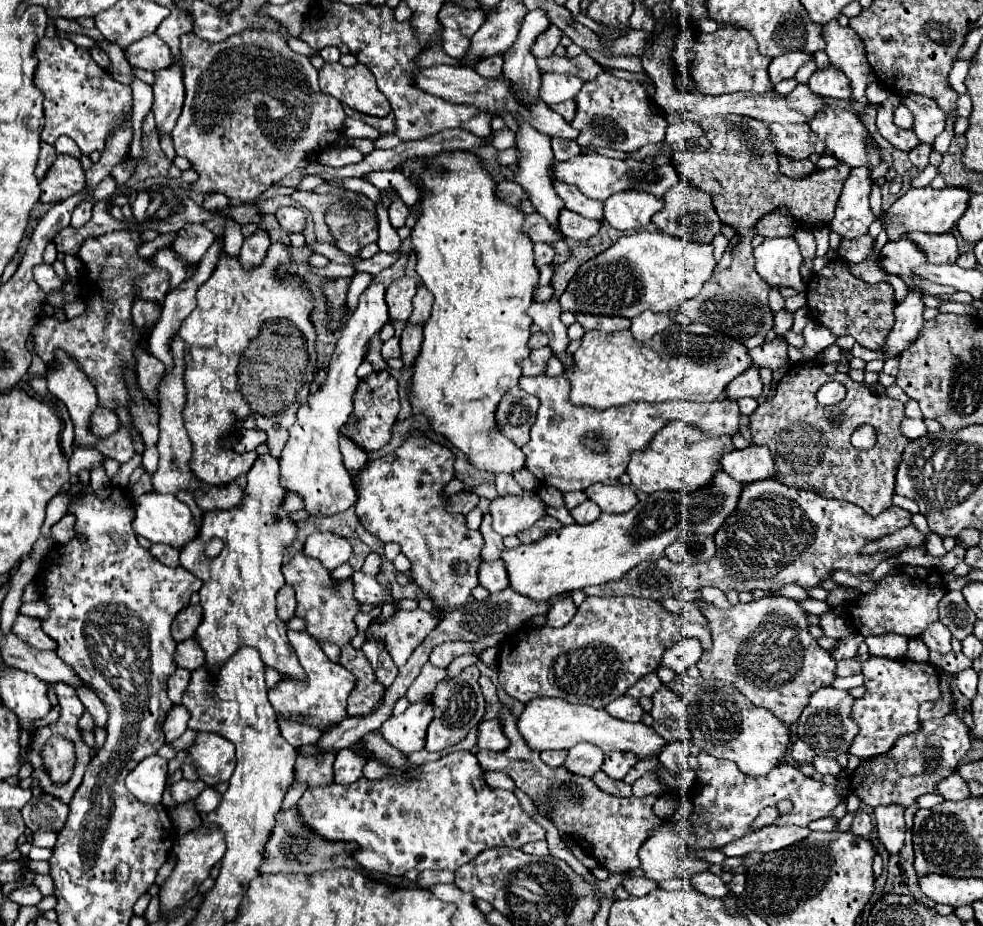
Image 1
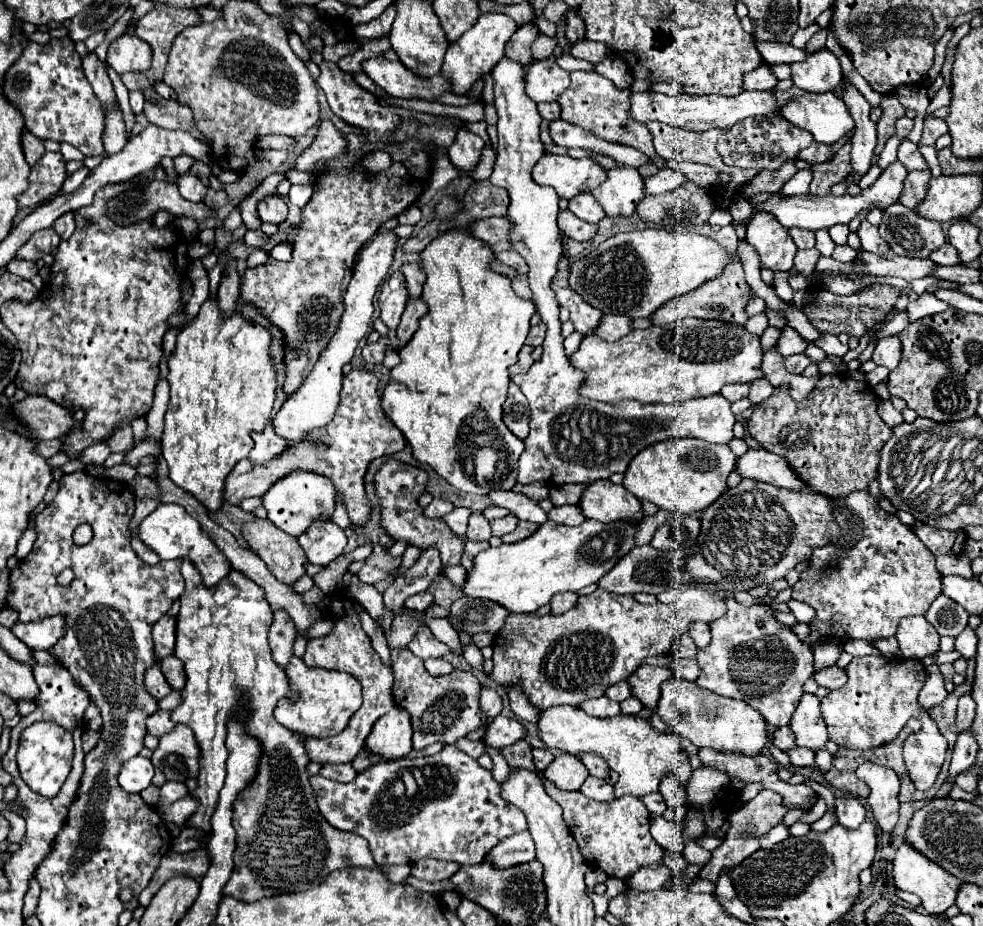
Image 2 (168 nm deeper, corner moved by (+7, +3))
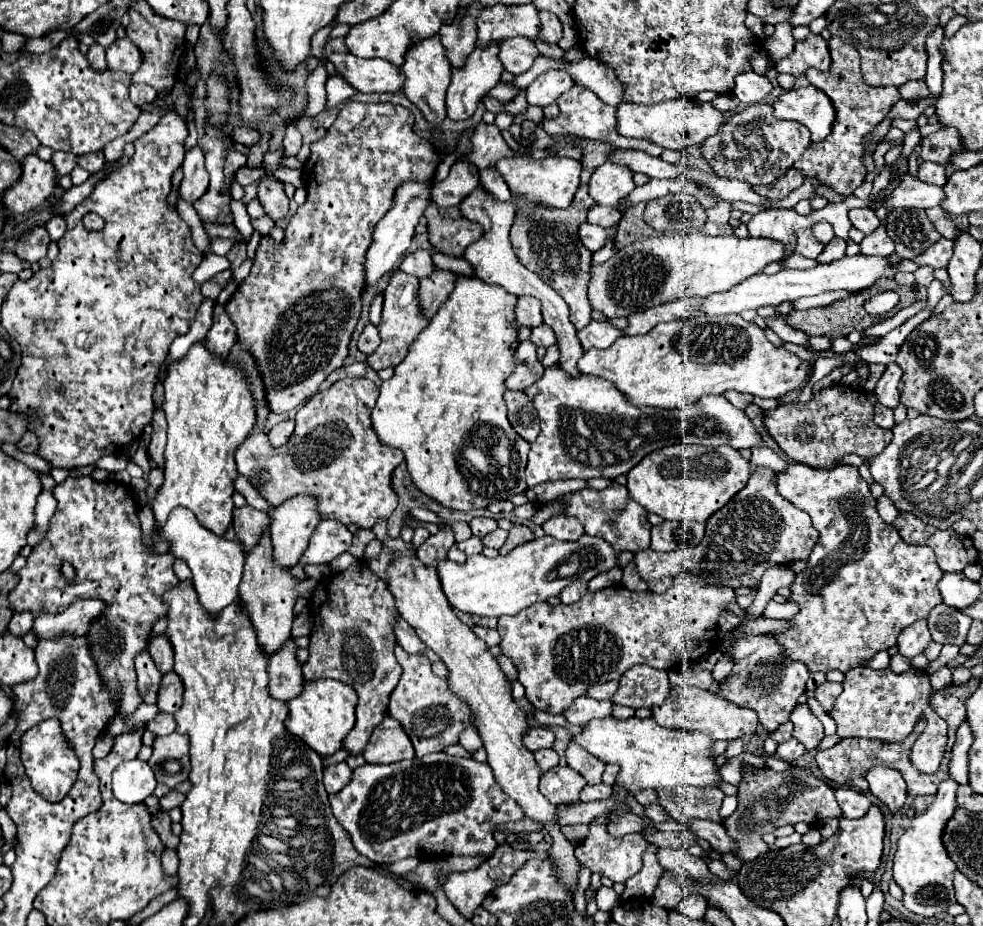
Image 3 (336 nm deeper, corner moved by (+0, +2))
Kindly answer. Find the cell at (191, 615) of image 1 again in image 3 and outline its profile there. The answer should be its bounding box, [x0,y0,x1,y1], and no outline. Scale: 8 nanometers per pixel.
[148,635,174,673]

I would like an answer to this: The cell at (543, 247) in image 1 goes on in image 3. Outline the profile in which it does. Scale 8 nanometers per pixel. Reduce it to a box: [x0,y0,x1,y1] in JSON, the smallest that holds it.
[516,295,542,329]

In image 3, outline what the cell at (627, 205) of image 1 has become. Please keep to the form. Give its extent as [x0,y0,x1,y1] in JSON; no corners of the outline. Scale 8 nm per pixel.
[590,161,632,205]

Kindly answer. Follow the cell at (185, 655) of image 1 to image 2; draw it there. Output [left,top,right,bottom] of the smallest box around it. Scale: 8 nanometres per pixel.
[159,654,187,690]

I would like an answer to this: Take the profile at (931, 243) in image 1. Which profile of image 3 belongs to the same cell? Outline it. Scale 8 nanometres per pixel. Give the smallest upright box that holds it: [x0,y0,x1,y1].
[888,209,942,259]

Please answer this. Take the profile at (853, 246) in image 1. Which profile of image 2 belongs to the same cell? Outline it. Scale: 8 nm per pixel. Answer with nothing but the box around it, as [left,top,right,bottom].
[831,244,857,262]

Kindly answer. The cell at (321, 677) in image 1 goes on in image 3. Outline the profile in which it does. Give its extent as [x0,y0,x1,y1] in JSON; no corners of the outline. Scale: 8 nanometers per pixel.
[286,679,358,757]

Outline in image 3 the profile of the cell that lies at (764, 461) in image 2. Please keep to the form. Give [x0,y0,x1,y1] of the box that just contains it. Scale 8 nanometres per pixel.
[770,463,942,673]

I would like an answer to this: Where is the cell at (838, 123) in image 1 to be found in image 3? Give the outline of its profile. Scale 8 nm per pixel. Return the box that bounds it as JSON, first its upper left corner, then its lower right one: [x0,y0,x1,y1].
[772,85,836,141]

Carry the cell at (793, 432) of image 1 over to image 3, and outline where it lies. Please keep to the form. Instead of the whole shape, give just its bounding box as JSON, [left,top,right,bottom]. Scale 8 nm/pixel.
[764,383,892,469]

